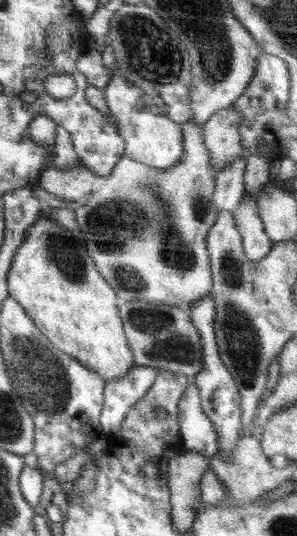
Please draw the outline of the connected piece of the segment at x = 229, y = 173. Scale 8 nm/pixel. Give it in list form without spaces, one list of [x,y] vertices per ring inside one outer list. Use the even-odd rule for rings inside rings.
[[[244,156],[237,157],[229,167],[225,167],[221,173],[215,176],[215,190],[213,193],[213,205],[221,210],[233,212],[239,206],[245,195],[244,172],[246,164]]]

